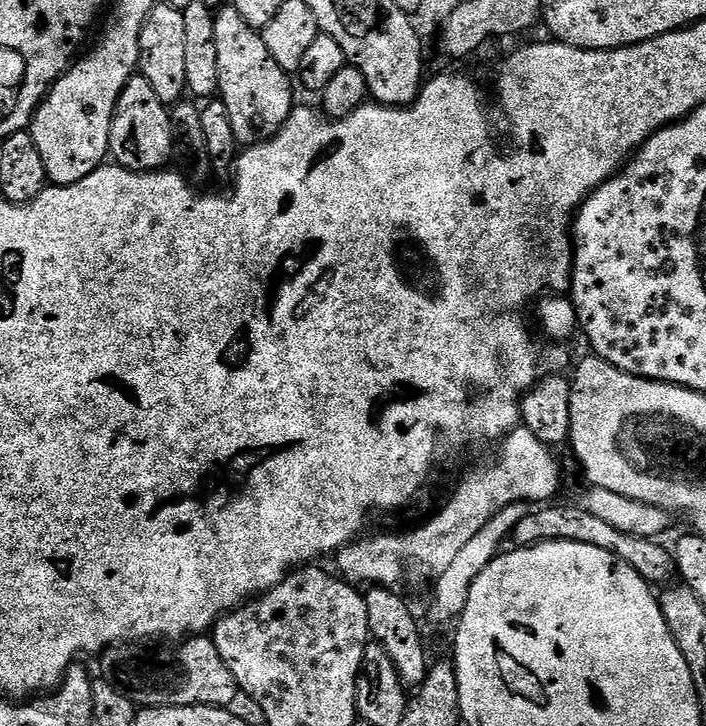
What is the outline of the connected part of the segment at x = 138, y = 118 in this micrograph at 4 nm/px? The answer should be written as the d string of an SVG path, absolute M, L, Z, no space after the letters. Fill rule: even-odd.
M139 74L132 76L122 90L110 122L108 150L111 159L132 172L154 172L165 167L172 156L174 137L169 105L154 94L150 82Z

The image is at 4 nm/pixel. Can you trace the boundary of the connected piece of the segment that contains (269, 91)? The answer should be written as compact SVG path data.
M224 6L215 13L216 21L214 22L214 46L218 46L218 82L220 87L218 89L219 99L223 100L226 106L226 114L230 114L230 126L234 130L234 138L237 145L251 146L254 144L261 144L263 140L268 140L272 136L277 136L280 132L280 127L288 120L288 115L291 114L294 101L292 101L292 84L289 73L282 70L282 66L278 66L278 62L274 62L274 58L270 58L270 50L266 50L266 42L263 35L257 29L250 27L246 22L246 18L242 18L242 14L238 14L238 10L231 6Z

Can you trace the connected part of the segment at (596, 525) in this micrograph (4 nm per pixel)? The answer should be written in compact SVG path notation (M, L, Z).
M540 506L537 510L529 511L522 522L512 531L511 543L516 546L531 546L534 544L544 544L548 540L573 540L586 546L598 546L607 552L613 552L620 560L627 562L640 577L650 586L656 584L667 585L668 579L676 572L676 562L671 551L668 552L660 545L659 539L647 540L638 538L634 534L622 534L622 530L614 530L614 526L609 526L602 522L602 518L594 518L590 510L576 506L576 508L548 508L552 506Z

